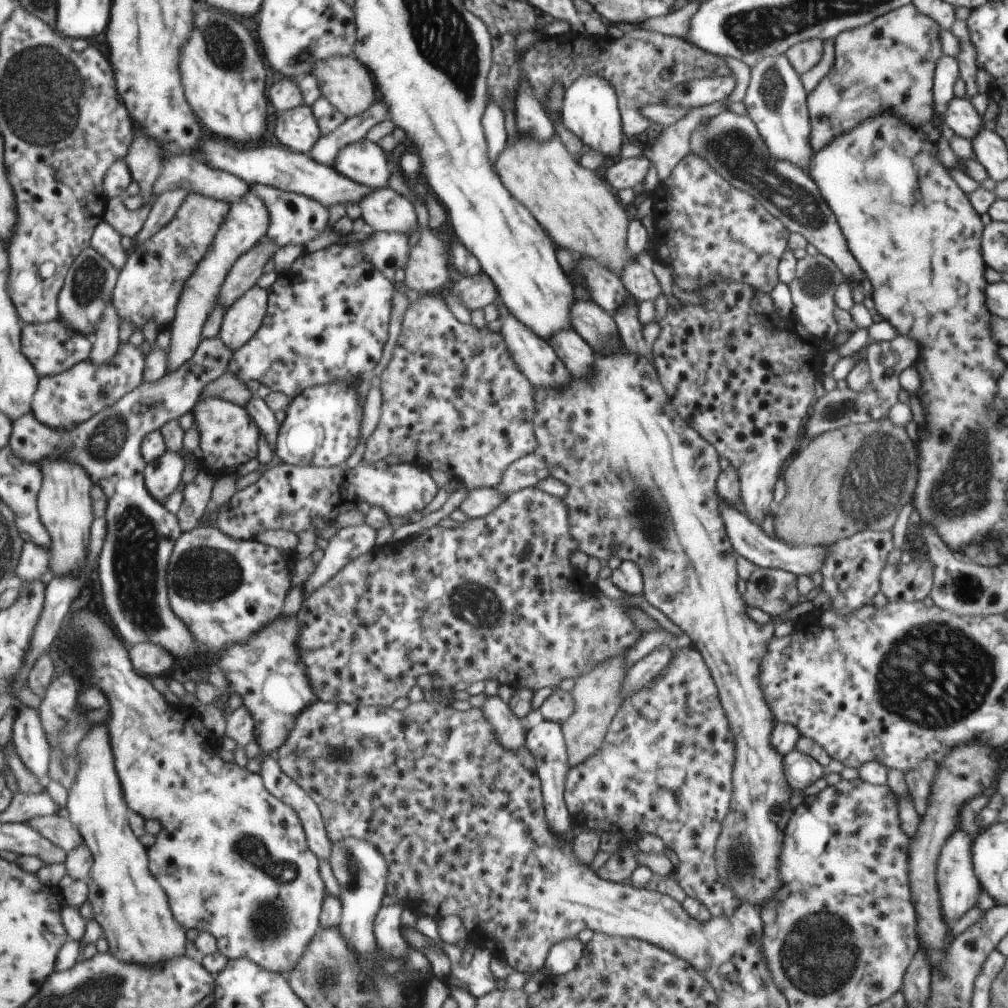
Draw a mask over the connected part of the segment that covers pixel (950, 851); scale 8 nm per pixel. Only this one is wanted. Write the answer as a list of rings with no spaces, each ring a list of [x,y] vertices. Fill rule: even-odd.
[[[962,828],[946,842],[942,848],[941,857],[938,858],[938,891],[941,892],[942,916],[946,920],[957,921],[971,908],[976,907],[978,894],[982,890],[980,879],[974,874],[974,864],[972,859],[973,836],[969,835]]]

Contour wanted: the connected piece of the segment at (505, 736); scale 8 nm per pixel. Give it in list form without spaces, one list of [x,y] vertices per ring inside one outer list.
[[[498,695],[486,696],[485,702],[480,707],[489,719],[494,728],[494,734],[497,735],[498,742],[506,748],[506,750],[520,750],[525,746],[526,730],[522,728],[520,719],[512,714],[512,710],[508,708]]]

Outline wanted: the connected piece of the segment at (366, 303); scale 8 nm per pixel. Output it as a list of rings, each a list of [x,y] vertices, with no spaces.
[[[354,240],[345,245],[336,243],[315,252],[305,252],[292,270],[279,274],[270,289],[269,316],[265,325],[252,341],[235,351],[229,371],[242,382],[258,380],[272,391],[285,392],[293,399],[312,386],[334,384],[350,376],[372,376],[388,340],[394,286],[364,258],[362,243]]]

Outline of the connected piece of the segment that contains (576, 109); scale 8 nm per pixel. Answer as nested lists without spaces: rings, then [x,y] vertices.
[[[592,76],[571,82],[565,90],[560,120],[564,120],[563,125],[576,134],[583,144],[588,144],[592,150],[604,154],[605,157],[610,158],[620,152],[624,140],[620,103],[617,91],[606,79]]]

